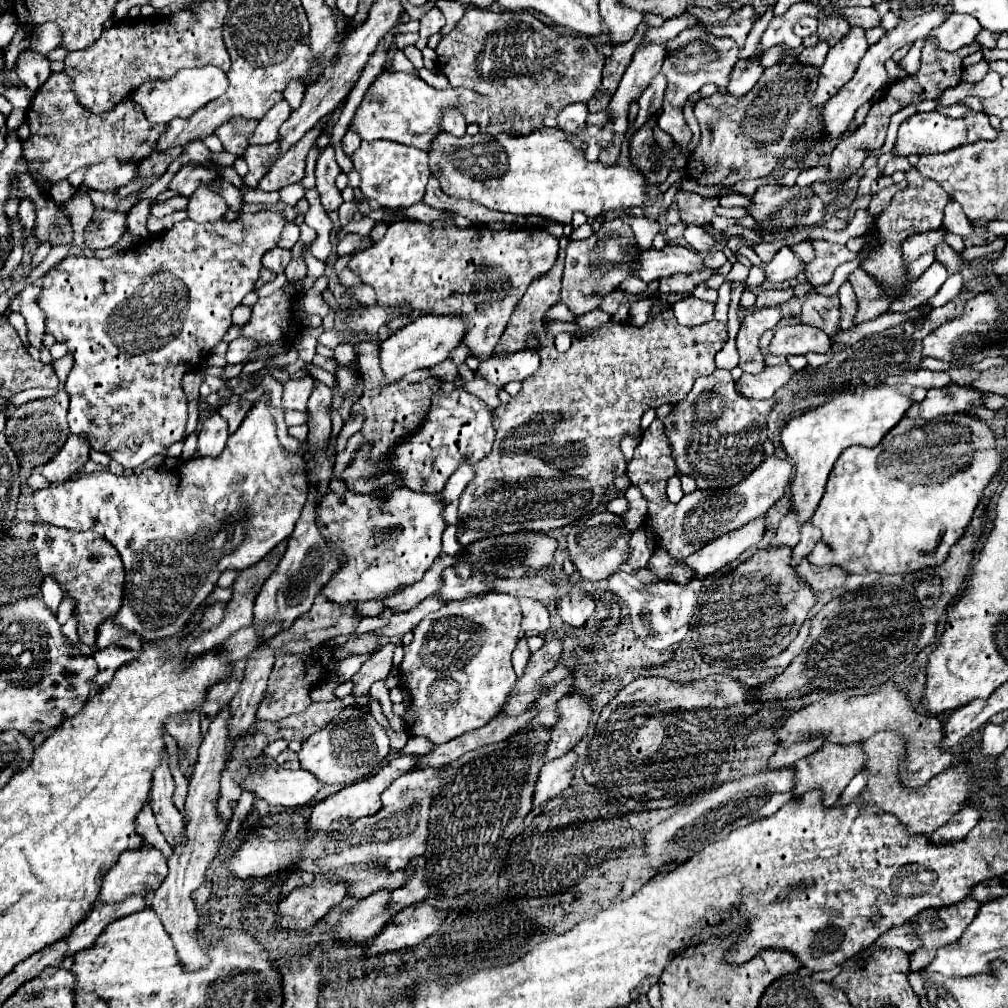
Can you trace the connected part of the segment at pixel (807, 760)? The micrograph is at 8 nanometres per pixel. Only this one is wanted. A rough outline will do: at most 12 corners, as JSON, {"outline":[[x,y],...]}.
{"outline":[[861,741],[823,745],[795,763],[795,797],[833,805],[865,767]]}

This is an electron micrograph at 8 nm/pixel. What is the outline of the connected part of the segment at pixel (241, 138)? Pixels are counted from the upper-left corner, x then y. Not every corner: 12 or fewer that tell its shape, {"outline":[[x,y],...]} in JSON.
{"outline":[[233,117],[217,129],[225,151],[241,157],[259,121]]}

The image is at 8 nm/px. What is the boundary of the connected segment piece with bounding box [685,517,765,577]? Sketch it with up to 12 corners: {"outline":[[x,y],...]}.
{"outline":[[765,517],[717,537],[685,561],[707,577],[755,547]]}

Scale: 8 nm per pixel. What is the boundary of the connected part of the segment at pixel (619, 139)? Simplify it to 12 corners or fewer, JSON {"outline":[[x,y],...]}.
{"outline":[[665,43],[637,47],[611,103],[613,143],[601,153],[615,165],[627,133],[629,103],[661,71]]}

